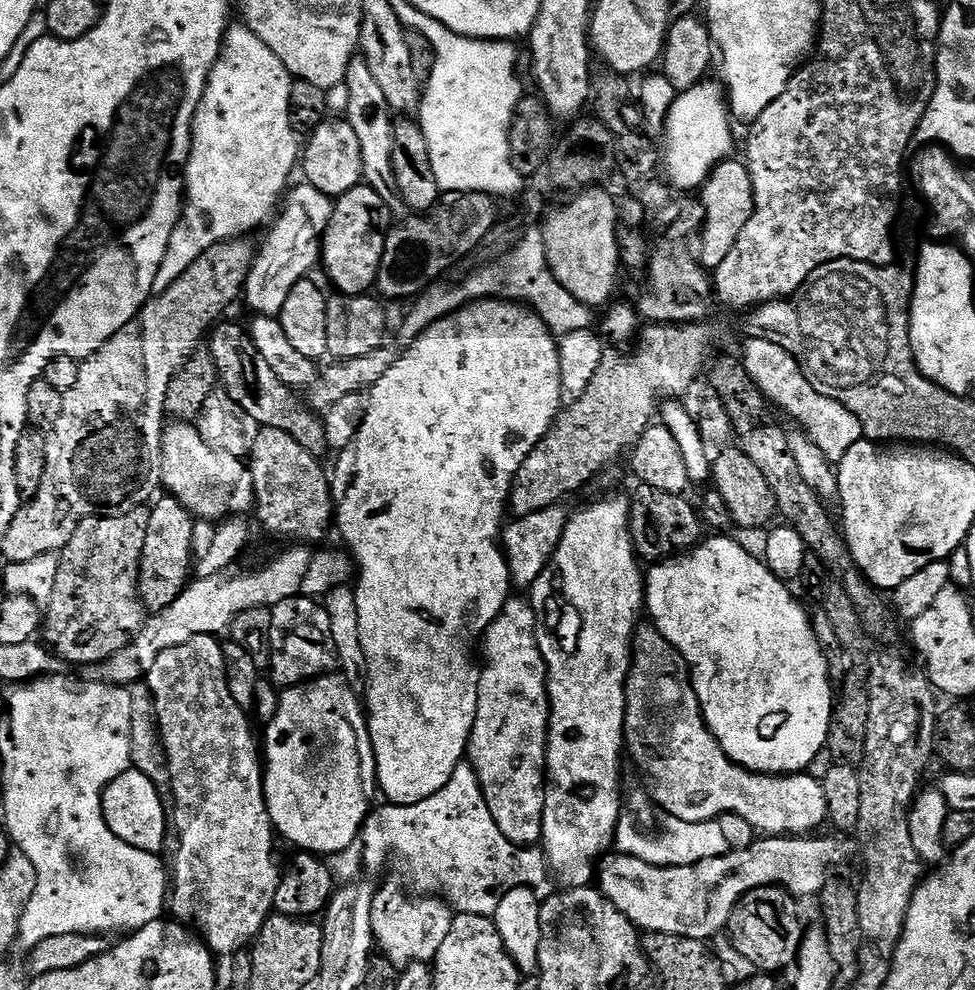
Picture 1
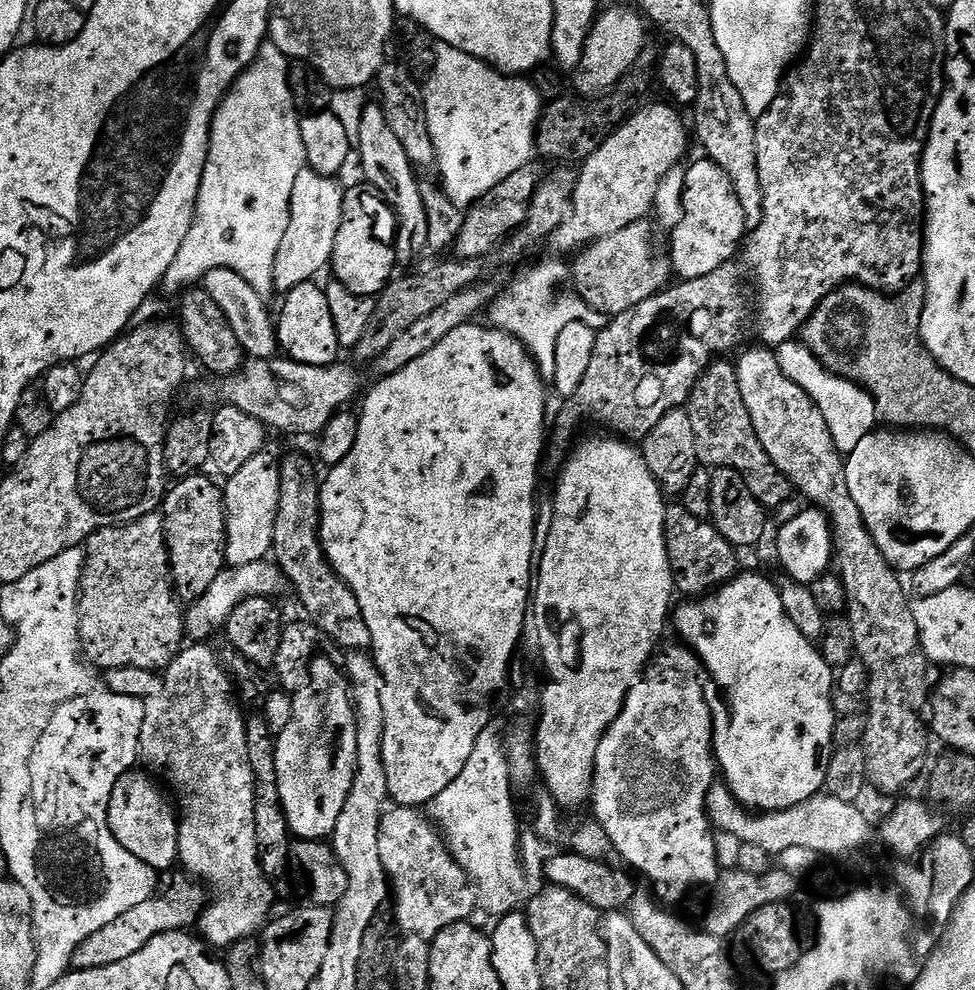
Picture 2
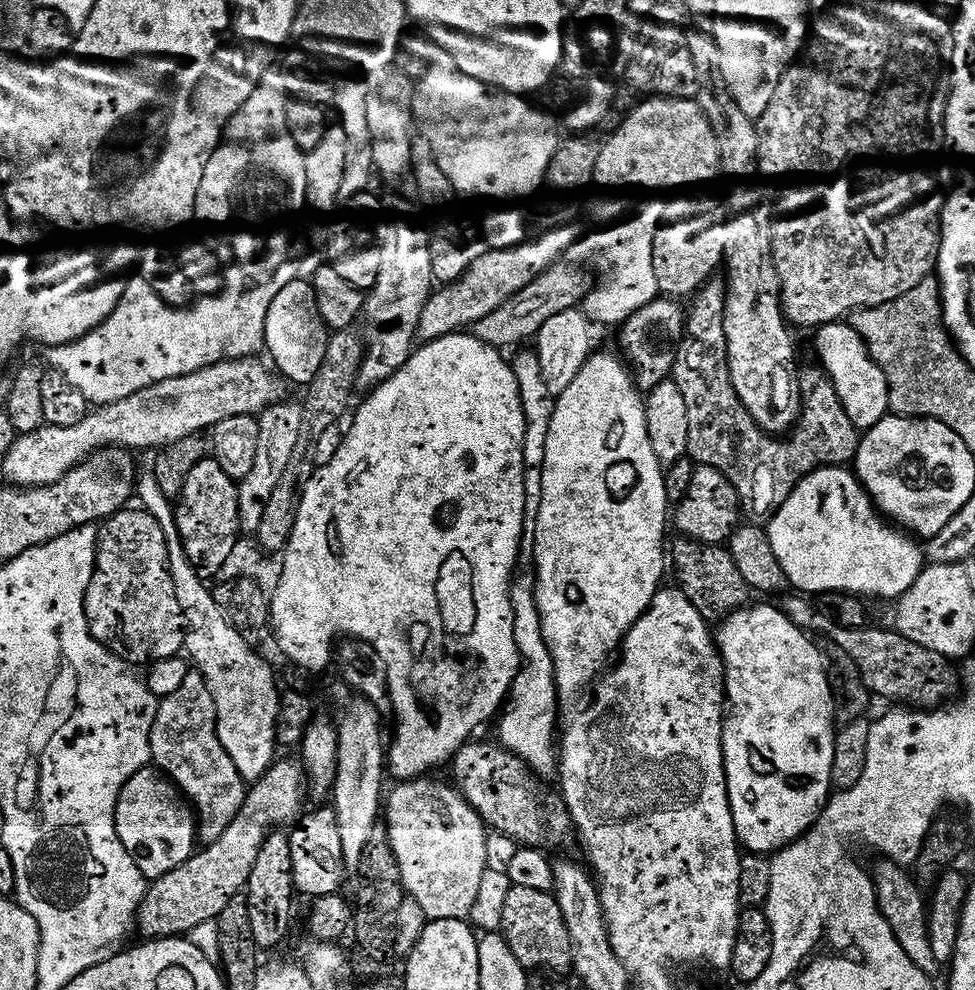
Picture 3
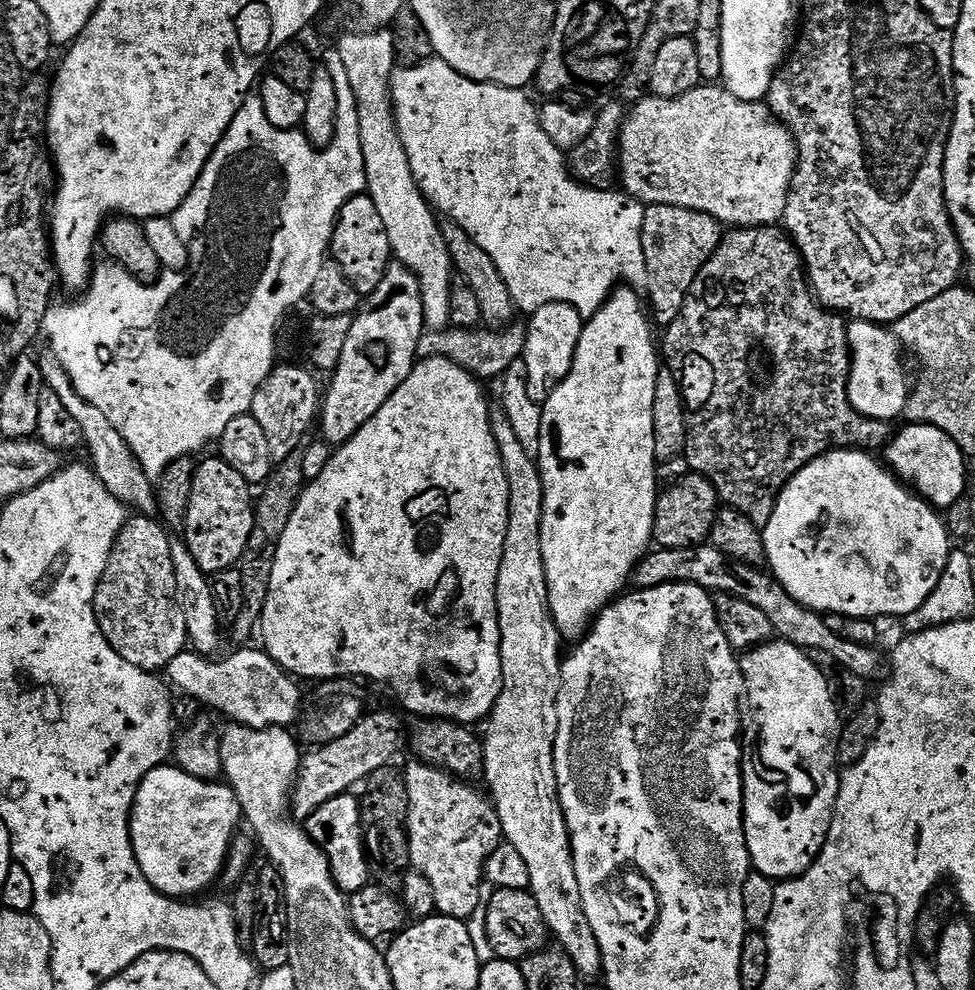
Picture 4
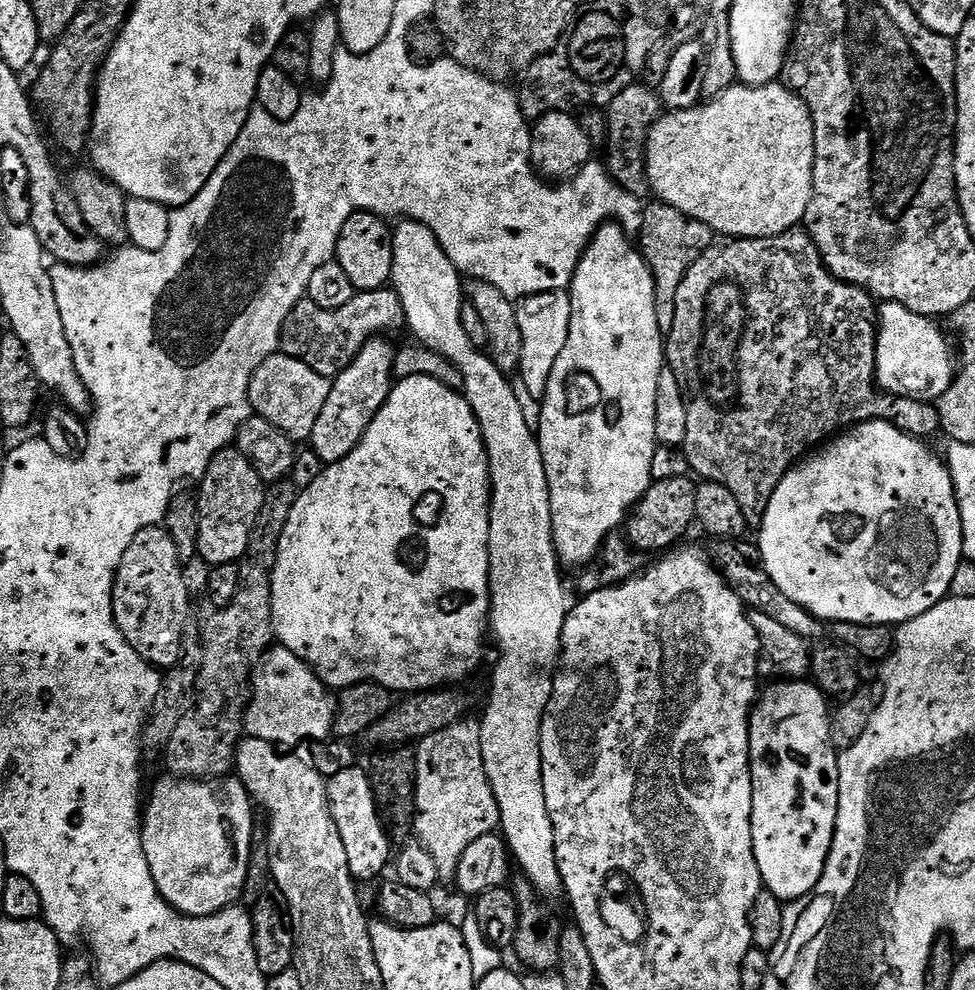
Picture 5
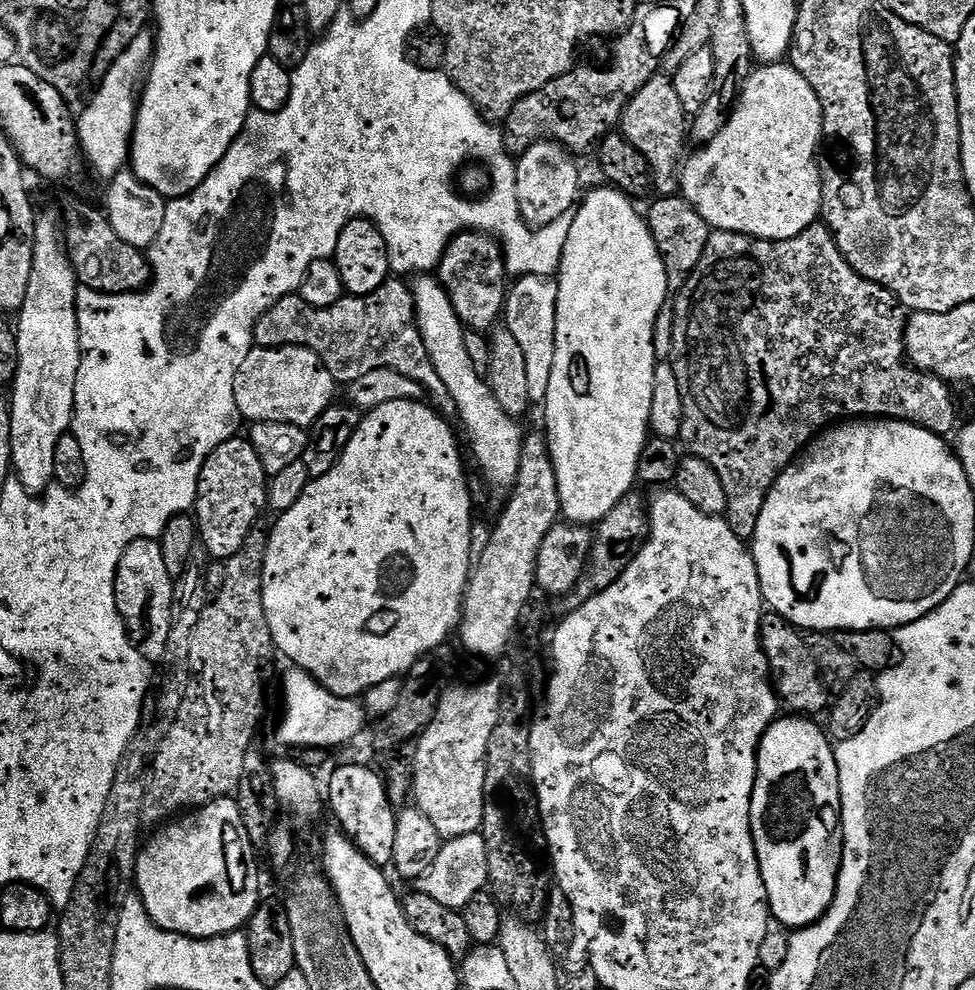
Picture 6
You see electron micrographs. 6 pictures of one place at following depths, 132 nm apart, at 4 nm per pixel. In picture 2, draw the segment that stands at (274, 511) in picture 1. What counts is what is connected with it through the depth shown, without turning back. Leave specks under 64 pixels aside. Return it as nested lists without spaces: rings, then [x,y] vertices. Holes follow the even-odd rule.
[[[292,454],[283,457],[280,467],[280,496],[279,504],[275,516],[274,536],[271,540],[271,557],[277,568],[283,573],[285,581],[292,584],[302,602],[305,616],[309,623],[316,626],[325,636],[330,636],[336,640],[337,644],[344,647],[344,650],[364,650],[367,649],[372,639],[369,636],[369,628],[364,620],[360,619],[360,607],[357,598],[348,587],[348,584],[333,571],[324,553],[319,546],[319,487],[317,481],[314,482],[314,472],[308,468],[306,459]],[[355,622],[356,628],[347,628],[348,624]]]

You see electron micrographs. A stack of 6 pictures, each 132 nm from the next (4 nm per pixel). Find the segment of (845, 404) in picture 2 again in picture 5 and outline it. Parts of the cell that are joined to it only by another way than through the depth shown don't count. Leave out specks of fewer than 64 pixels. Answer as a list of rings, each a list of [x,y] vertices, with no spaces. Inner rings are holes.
[[[881,303],[878,308],[878,331],[876,332],[876,382],[882,392],[890,396],[905,396],[915,400],[927,400],[929,402],[939,401],[942,394],[956,379],[958,371],[954,352],[948,349],[948,340],[940,333],[940,328],[935,319],[920,316],[911,312],[901,304]]]

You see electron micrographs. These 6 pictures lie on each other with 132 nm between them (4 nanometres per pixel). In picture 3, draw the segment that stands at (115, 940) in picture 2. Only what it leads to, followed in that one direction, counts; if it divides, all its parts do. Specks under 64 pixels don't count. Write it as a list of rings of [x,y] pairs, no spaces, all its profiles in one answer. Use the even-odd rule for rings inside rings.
[[[277,759],[268,769],[268,773],[249,787],[243,810],[237,814],[234,822],[230,822],[222,838],[218,838],[203,850],[197,851],[189,860],[182,862],[178,870],[172,870],[170,874],[166,874],[149,887],[138,913],[138,932],[140,928],[141,934],[144,935],[141,937],[148,940],[187,937],[192,934],[188,932],[194,931],[195,928],[215,922],[222,914],[222,910],[226,910],[226,906],[230,906],[230,902],[234,902],[234,898],[238,898],[247,889],[250,882],[250,870],[254,870],[254,862],[257,861],[258,852],[262,850],[266,838],[271,836],[274,830],[288,826],[284,824],[295,825],[305,811],[306,772],[297,761],[296,764],[292,760]]]

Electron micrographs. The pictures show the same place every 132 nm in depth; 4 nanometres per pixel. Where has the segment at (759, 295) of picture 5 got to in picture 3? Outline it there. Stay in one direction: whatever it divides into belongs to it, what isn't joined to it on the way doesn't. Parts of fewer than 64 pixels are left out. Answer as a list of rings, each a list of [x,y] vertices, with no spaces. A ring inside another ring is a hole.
[[[713,278],[695,293],[687,313],[684,342],[676,354],[674,379],[690,414],[688,456],[697,465],[721,472],[740,496],[740,507],[753,521],[764,522],[790,498],[801,480],[819,468],[853,463],[860,449],[861,429],[850,422],[828,373],[813,366],[799,373],[800,419],[791,434],[773,438],[745,413],[734,390],[724,333],[726,284]]]

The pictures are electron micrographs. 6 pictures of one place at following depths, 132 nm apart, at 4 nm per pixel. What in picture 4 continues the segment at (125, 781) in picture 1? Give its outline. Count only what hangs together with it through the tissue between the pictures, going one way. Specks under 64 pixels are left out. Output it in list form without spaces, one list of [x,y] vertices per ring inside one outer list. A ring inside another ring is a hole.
[[[178,766],[168,767],[150,770],[138,786],[130,821],[132,849],[142,874],[161,894],[173,898],[192,898],[195,892],[210,887],[223,873],[228,847],[237,835],[236,827],[242,824],[242,813],[234,790],[226,782],[194,778]]]

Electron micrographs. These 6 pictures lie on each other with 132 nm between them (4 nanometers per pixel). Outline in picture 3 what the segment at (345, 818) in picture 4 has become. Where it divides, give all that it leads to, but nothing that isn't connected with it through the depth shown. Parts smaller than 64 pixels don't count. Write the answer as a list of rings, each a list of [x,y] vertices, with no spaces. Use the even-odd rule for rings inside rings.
[[[325,806],[320,810],[305,813],[298,825],[289,833],[291,838],[291,861],[294,864],[294,880],[299,895],[320,899],[335,895],[342,884],[346,869],[343,863],[342,838],[339,837],[335,809]]]

